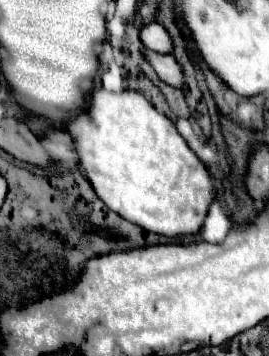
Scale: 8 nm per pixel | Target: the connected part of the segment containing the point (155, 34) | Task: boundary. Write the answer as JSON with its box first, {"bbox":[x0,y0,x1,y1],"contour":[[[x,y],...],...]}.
{"bbox":[141,22,173,54],"contour":[[[147,22],[141,30],[141,40],[145,48],[155,50],[159,54],[171,54],[173,52],[173,40],[163,24],[159,22]]]}

